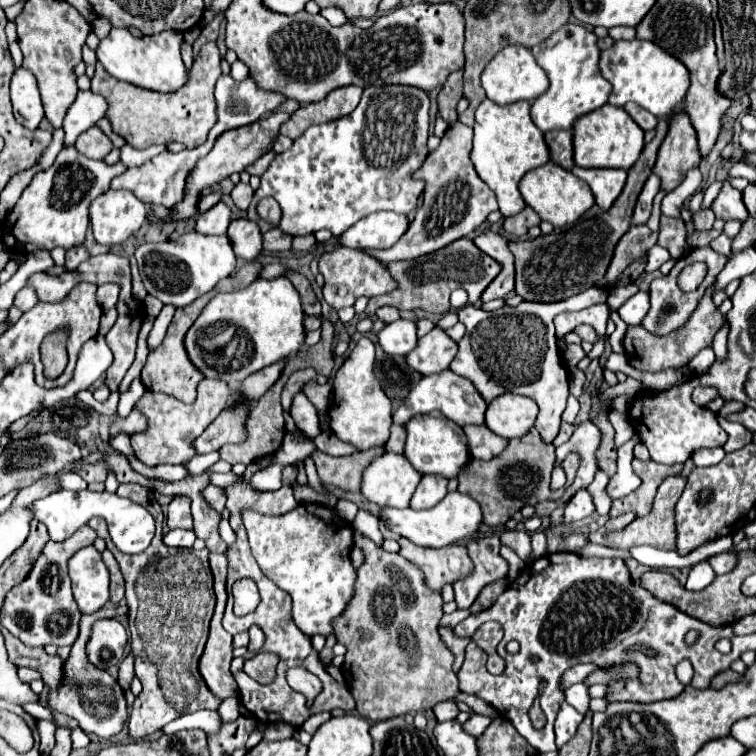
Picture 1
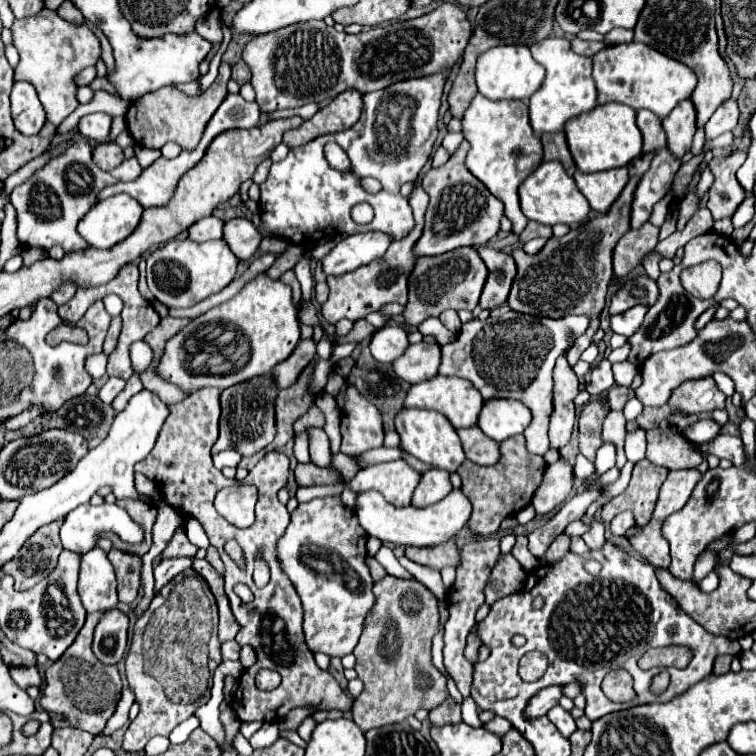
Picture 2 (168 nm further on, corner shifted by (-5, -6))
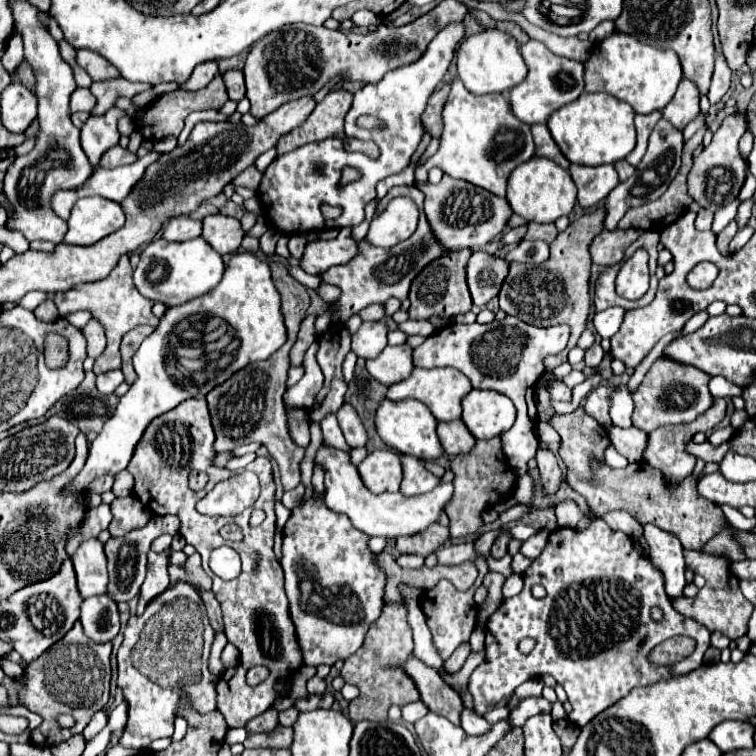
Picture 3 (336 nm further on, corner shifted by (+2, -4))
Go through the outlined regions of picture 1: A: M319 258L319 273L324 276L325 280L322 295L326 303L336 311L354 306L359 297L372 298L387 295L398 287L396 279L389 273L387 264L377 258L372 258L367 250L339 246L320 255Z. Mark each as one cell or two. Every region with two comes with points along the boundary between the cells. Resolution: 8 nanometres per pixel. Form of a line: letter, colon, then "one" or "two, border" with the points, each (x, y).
A: one

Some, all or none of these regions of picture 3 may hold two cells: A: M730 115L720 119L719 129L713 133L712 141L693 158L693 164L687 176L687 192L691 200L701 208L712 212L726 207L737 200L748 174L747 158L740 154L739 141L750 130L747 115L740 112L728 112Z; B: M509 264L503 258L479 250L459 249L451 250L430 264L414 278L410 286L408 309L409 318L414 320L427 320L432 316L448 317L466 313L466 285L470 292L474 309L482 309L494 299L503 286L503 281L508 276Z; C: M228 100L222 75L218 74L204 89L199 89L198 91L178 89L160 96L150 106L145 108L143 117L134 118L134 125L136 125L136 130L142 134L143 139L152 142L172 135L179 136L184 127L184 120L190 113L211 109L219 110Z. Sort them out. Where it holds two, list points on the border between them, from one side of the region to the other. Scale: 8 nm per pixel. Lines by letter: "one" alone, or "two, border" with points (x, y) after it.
A: one
B: two, border (474, 251), (465, 264), (465, 281), (467, 283)
C: one

